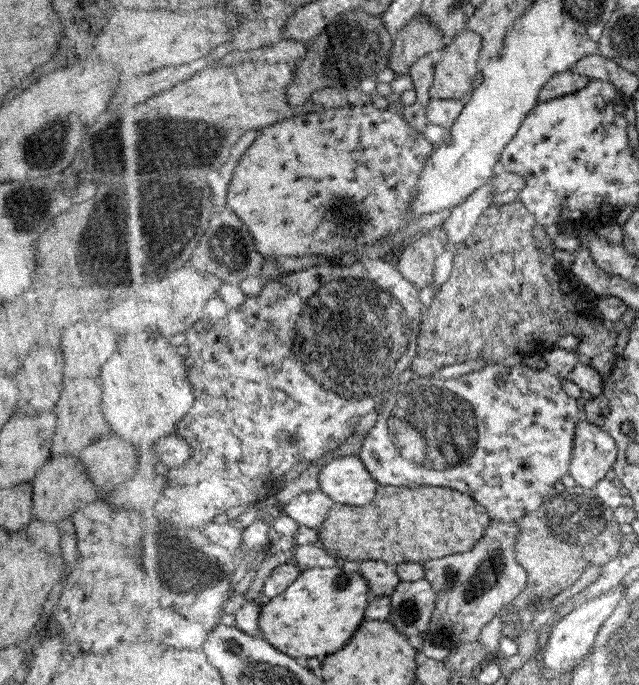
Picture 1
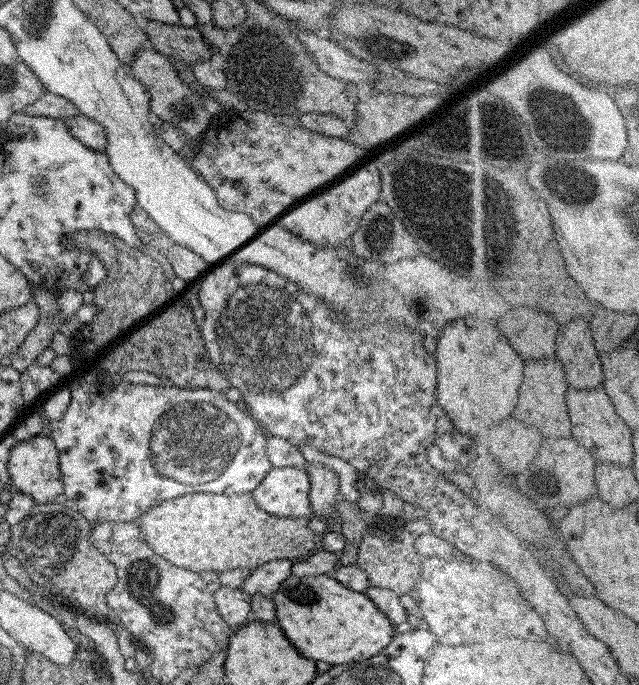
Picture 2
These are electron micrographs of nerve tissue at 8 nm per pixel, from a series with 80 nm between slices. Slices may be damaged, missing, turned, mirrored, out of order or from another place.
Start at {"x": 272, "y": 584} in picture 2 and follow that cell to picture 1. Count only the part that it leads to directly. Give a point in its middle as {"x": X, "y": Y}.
{"x": 382, "y": 581}

